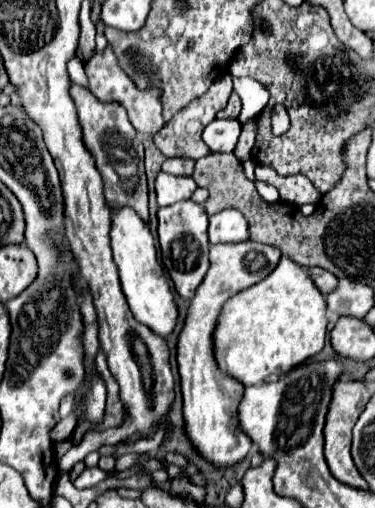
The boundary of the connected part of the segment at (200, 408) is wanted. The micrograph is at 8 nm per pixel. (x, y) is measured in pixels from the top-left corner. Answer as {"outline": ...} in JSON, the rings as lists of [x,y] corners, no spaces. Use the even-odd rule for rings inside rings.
{"outline":[[[245,240],[237,244],[215,244],[211,246],[211,268],[197,288],[195,298],[191,300],[185,326],[179,334],[177,344],[177,362],[181,374],[181,392],[183,392],[183,414],[185,428],[195,448],[203,458],[213,462],[217,468],[227,468],[241,462],[251,450],[251,438],[239,428],[237,406],[243,398],[243,384],[231,380],[217,364],[213,352],[213,330],[217,318],[223,310],[223,304],[237,292],[261,282],[279,262],[281,252],[275,246]]]}

